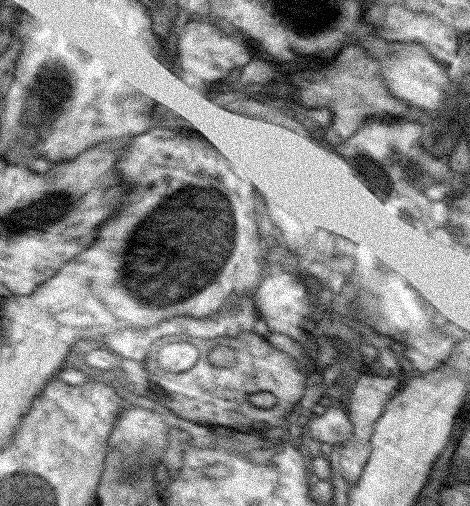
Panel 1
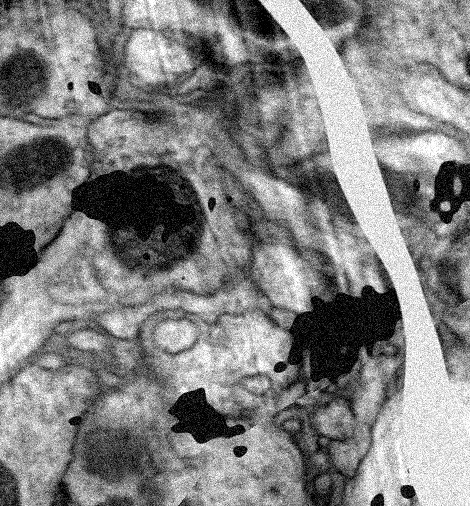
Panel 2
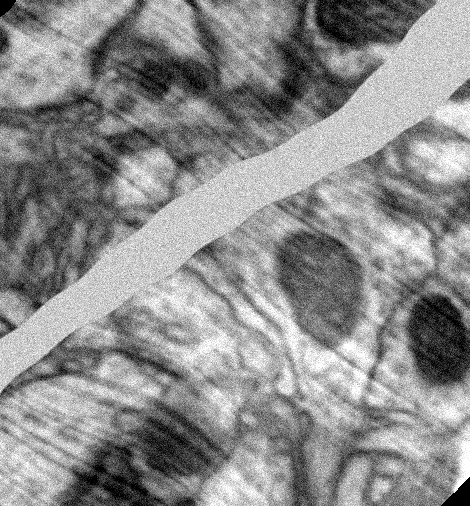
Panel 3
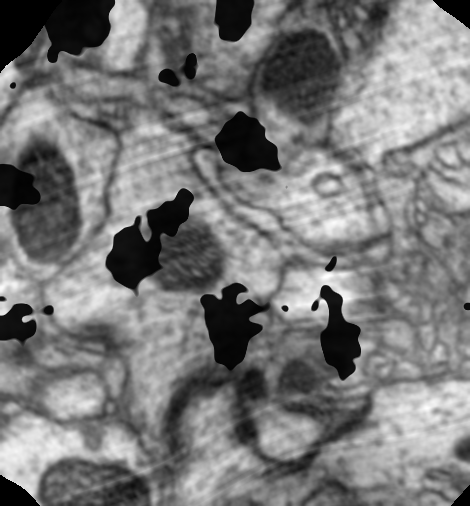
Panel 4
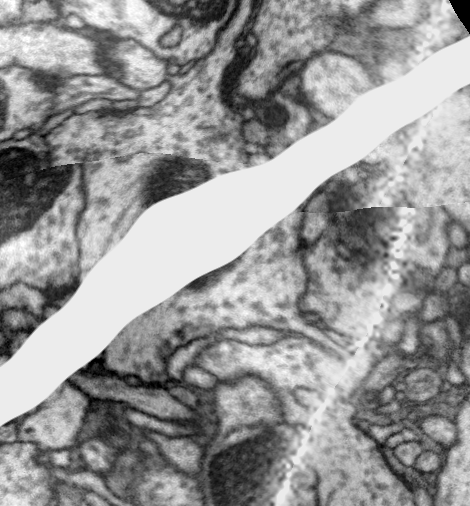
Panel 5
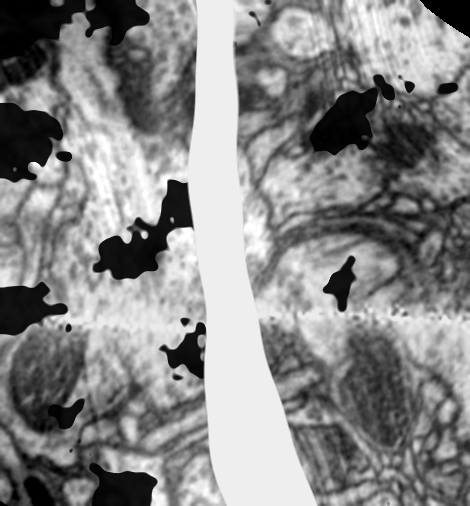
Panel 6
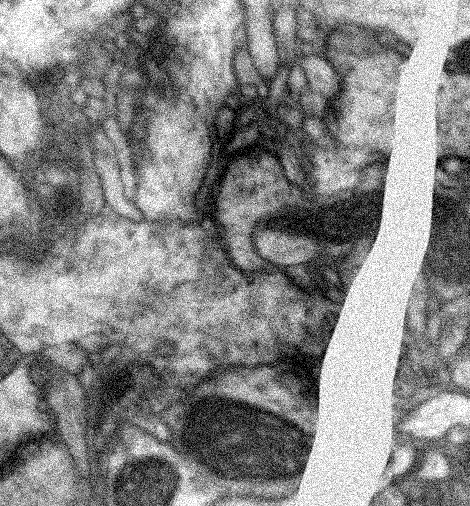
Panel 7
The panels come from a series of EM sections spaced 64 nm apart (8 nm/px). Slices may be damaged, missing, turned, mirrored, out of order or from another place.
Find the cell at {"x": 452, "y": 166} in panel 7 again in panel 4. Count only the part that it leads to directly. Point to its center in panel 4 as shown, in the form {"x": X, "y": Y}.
{"x": 355, "y": 61}

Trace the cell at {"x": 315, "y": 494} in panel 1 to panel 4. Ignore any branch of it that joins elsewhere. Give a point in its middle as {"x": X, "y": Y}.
{"x": 469, "y": 151}

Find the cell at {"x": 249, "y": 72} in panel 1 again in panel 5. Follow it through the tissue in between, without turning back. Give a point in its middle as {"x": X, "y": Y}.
{"x": 153, "y": 96}

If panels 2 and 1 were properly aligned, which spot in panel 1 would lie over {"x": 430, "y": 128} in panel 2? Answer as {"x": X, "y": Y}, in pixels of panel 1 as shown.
{"x": 407, "y": 114}

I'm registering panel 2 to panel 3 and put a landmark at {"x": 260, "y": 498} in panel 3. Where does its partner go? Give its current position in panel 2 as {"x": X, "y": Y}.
{"x": 23, "y": 421}

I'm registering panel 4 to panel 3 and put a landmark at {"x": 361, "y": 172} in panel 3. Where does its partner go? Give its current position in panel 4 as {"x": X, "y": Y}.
{"x": 140, "y": 367}

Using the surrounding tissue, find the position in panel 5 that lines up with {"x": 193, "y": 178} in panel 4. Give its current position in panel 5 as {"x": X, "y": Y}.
{"x": 173, "y": 341}

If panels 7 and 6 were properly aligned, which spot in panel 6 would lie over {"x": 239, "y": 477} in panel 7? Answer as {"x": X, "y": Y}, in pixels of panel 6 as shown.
{"x": 14, "y": 368}

